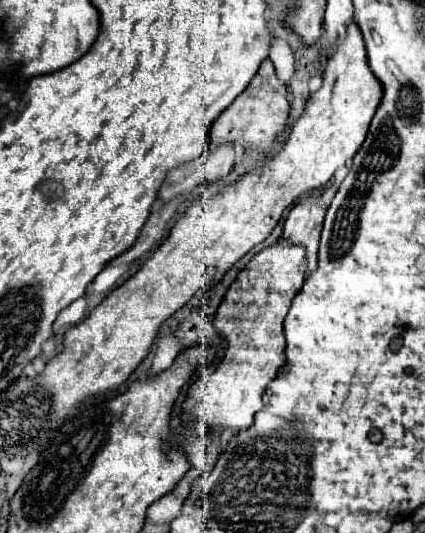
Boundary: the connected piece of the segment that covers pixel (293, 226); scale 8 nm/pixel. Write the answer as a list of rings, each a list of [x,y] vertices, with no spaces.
[[[301,199],[291,211],[289,217],[283,223],[283,235],[281,239],[305,247],[307,255],[307,271],[317,271],[317,249],[323,229],[323,217],[325,217],[327,205],[323,199]]]

